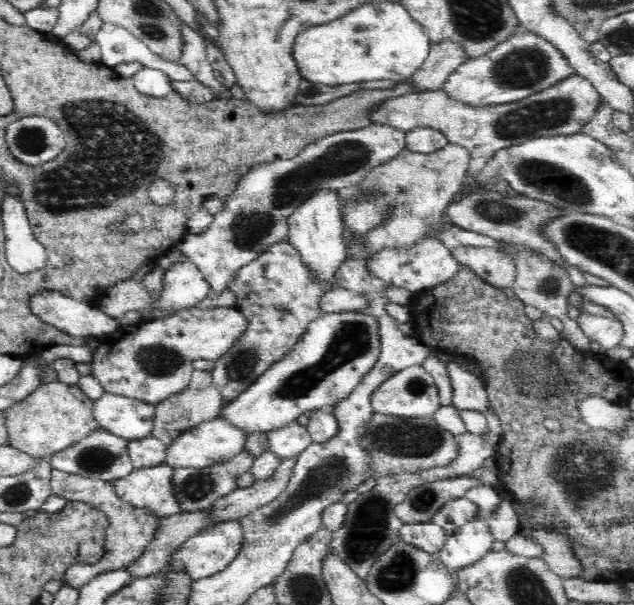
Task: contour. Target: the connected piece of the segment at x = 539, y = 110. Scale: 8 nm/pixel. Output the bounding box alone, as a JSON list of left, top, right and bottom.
[367,72,603,199]

